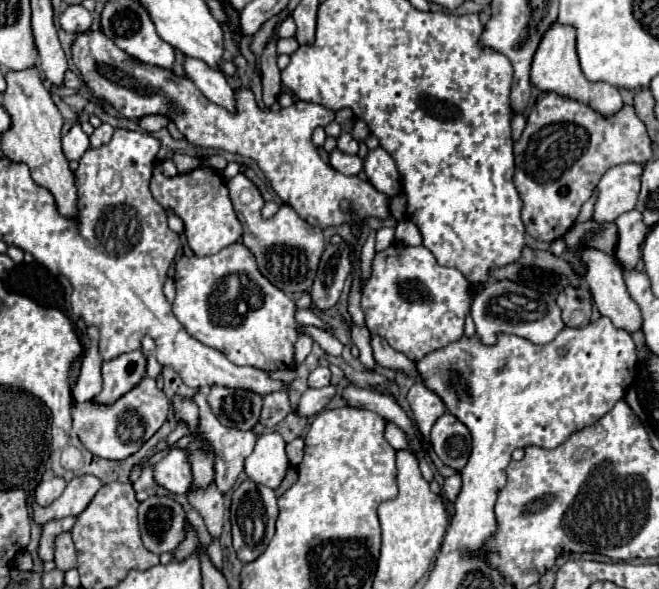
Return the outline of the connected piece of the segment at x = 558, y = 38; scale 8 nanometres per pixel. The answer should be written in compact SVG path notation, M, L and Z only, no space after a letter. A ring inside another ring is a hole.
M558 22L552 24L550 30L540 40L540 46L538 46L536 54L534 54L530 80L532 80L532 84L538 90L542 90L542 92L554 92L554 94L558 94L562 98L578 100L578 102L594 108L602 116L612 116L614 112L618 112L624 106L618 88L614 88L614 86L610 86L606 82L590 82L590 80L586 80L586 76L582 74L580 64L578 64L576 32L574 32L572 26L562 26Z

